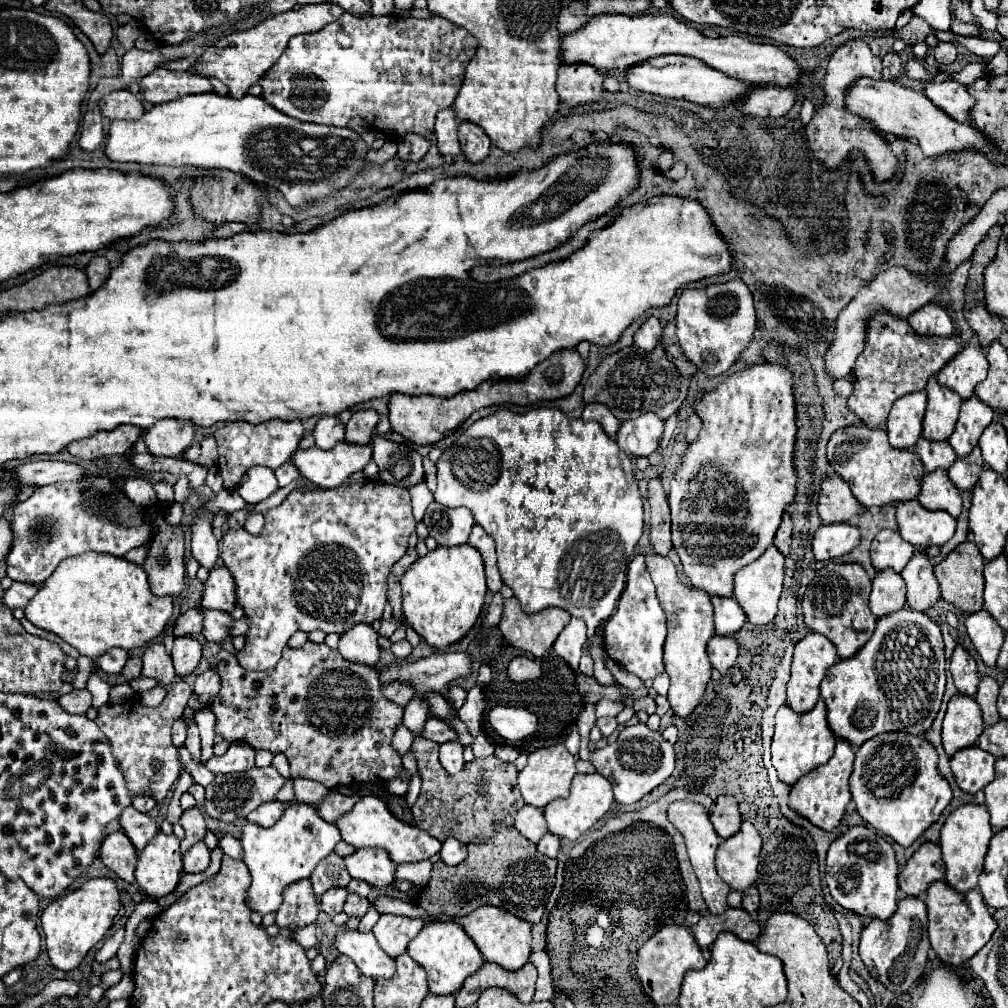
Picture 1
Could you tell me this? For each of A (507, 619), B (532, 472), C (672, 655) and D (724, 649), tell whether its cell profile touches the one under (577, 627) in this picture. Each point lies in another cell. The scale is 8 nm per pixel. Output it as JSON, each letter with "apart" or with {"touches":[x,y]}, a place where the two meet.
{"A":{"touches":[560,632]},"B":{"touches":[585,624]},"C":"apart","D":"apart"}

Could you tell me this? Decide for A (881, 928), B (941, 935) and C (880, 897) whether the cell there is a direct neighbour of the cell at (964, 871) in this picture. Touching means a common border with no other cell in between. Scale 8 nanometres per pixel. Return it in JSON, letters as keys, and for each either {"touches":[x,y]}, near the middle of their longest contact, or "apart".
{"A":"apart","B":{"touches":[956,890]},"C":"apart"}

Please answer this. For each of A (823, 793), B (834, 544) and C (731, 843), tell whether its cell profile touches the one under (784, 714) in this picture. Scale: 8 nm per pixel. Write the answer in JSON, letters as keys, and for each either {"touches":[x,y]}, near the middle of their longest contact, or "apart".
{"A":{"touches":[818,766]},"B":"apart","C":"apart"}

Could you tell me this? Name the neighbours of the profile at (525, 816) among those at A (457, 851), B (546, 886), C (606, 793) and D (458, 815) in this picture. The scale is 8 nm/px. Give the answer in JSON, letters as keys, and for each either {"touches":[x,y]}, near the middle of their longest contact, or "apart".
{"A":"apart","B":{"touches":[524,836]},"C":{"touches":[545,819]},"D":{"touches":[515,814]}}

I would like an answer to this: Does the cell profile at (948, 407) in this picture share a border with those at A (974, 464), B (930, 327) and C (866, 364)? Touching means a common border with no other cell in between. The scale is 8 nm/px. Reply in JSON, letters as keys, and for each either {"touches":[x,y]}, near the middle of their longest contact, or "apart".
{"A":"apart","B":"apart","C":{"touches":[927,382]}}

